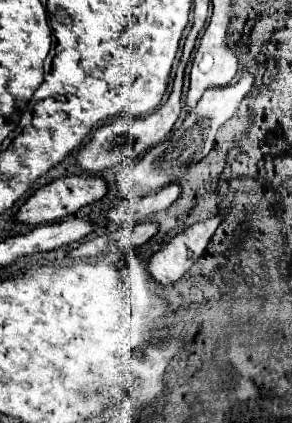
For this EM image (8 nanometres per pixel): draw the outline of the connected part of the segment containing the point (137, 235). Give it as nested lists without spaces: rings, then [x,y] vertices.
[[[140,223],[140,225],[136,225],[132,229],[132,235],[130,235],[132,247],[144,245],[152,235],[156,235],[156,231],[158,231],[158,225],[156,223]]]

